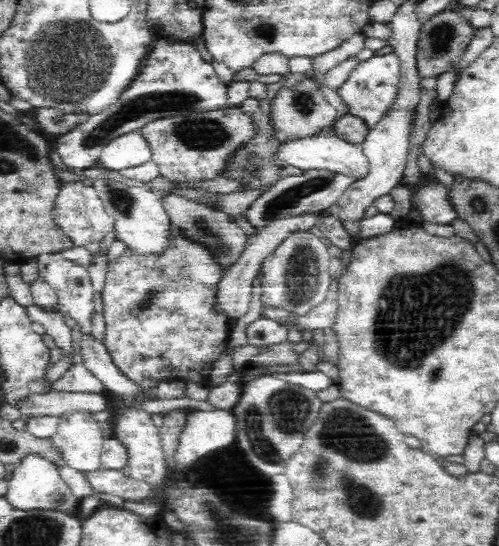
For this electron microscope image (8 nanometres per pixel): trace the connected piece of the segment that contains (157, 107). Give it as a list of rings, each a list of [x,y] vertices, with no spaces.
[[[156,40],[141,74],[122,97],[84,124],[76,125],[58,138],[57,153],[68,167],[83,171],[98,164],[102,150],[112,140],[142,131],[157,120],[179,119],[194,112],[214,111],[226,107],[226,87],[214,72],[212,64],[204,62],[195,44],[172,44]]]

